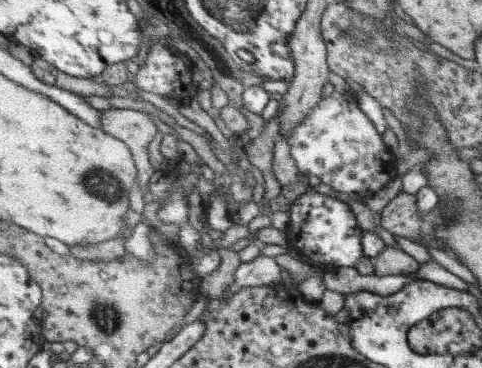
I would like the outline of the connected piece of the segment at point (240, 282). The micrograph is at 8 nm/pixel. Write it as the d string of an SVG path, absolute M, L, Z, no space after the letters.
M260 254L255 260L243 263L236 271L234 286L226 289L220 297L221 301L229 301L235 293L239 293L244 287L281 286L283 281L283 268L274 257Z

